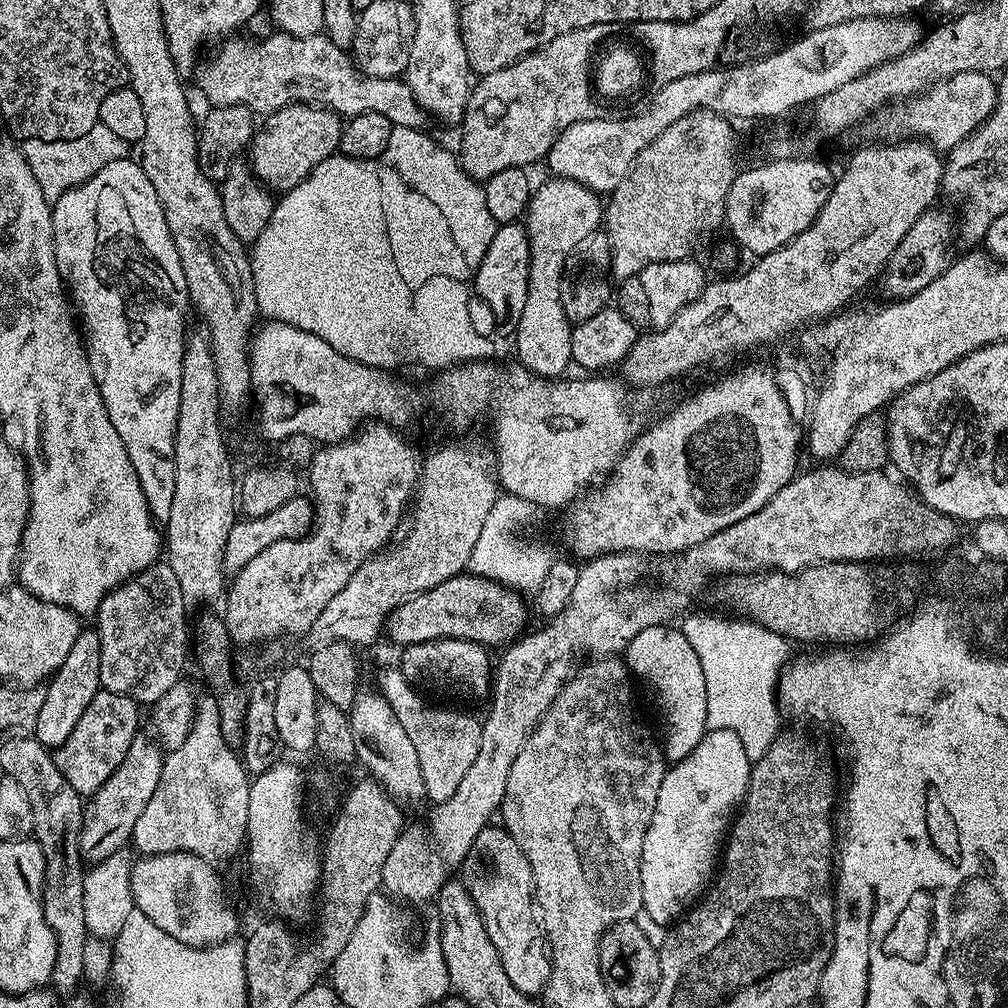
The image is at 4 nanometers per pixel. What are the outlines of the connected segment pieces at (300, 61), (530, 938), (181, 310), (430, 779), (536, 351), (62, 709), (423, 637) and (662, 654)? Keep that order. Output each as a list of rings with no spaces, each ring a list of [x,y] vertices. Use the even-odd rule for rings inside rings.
[[[277,31],[264,39],[245,38],[236,40],[228,38],[219,45],[220,53],[208,64],[204,77],[200,80],[200,88],[209,100],[209,105],[221,108],[234,104],[245,104],[254,114],[267,114],[282,110],[288,104],[318,104],[339,112],[341,117],[351,118],[358,114],[377,112],[390,118],[397,128],[425,127],[426,113],[418,106],[414,98],[414,90],[410,90],[407,79],[374,78],[365,76],[354,63],[353,57],[345,49],[336,45],[333,40],[323,34],[314,36],[288,36]]]
[[[489,826],[481,830],[478,838],[474,838],[462,865],[463,872],[462,882],[470,898],[474,898],[474,906],[480,912],[482,922],[486,926],[486,934],[490,934],[490,942],[494,942],[494,950],[498,950],[498,958],[502,958],[502,970],[506,970],[510,982],[514,982],[514,986],[522,990],[522,994],[535,997],[543,993],[552,973],[552,953],[548,950],[546,933],[534,907],[532,871],[530,862],[526,862],[526,854],[522,854],[518,842],[514,842],[507,828]]]
[[[125,158],[107,164],[102,170],[83,183],[77,183],[66,190],[52,204],[52,233],[54,234],[54,250],[56,265],[60,278],[64,282],[67,295],[78,313],[82,325],[84,347],[88,349],[90,370],[94,374],[94,382],[102,394],[102,402],[106,406],[106,414],[110,414],[110,422],[114,422],[114,430],[118,430],[118,438],[122,438],[122,446],[126,446],[126,454],[130,454],[130,462],[138,480],[142,482],[143,493],[146,494],[148,509],[157,521],[167,521],[170,514],[170,502],[174,502],[174,474],[176,470],[176,427],[178,426],[178,402],[182,394],[182,358],[186,343],[184,319],[190,313],[186,274],[182,274],[182,262],[178,258],[178,250],[174,246],[174,238],[170,238],[170,226],[166,226],[166,214],[162,210],[162,202],[158,202],[158,194],[154,194],[154,186],[150,186],[150,178],[146,178],[144,169],[135,159]]]
[[[399,667],[381,670],[378,691],[386,698],[386,702],[390,702],[402,730],[410,734],[410,742],[414,742],[414,750],[418,750],[427,799],[432,799],[431,803],[437,805],[446,802],[446,798],[458,790],[462,778],[466,778],[466,770],[474,766],[474,758],[478,758],[478,750],[482,746],[481,721],[456,708],[427,704],[412,688],[415,688],[413,681],[407,680]]]
[[[548,178],[544,185],[535,189],[532,201],[528,203],[526,227],[530,242],[530,267],[528,268],[528,297],[526,307],[522,309],[522,318],[518,318],[518,326],[514,333],[516,339],[515,359],[535,376],[545,378],[560,378],[567,368],[573,367],[572,362],[572,329],[568,323],[566,310],[562,310],[562,278],[564,263],[570,254],[583,240],[590,238],[601,227],[605,219],[605,205],[600,204],[601,197],[584,184],[563,178]]]
[[[81,630],[74,641],[74,647],[70,654],[66,654],[62,666],[47,681],[42,700],[42,710],[38,710],[38,722],[34,729],[36,739],[44,743],[45,748],[55,750],[70,738],[74,726],[78,726],[78,720],[82,714],[86,714],[86,706],[94,698],[100,687],[100,663],[102,662],[102,646],[100,634],[95,630]]]
[[[461,574],[410,598],[388,617],[386,636],[399,646],[431,640],[472,640],[475,644],[508,646],[529,627],[525,597],[514,588],[484,576]]]
[[[659,624],[650,626],[642,630],[628,643],[626,649],[626,663],[629,673],[637,681],[640,680],[652,691],[652,696],[656,699],[656,704],[660,707],[660,724],[664,727],[662,735],[662,747],[664,749],[664,759],[668,762],[675,762],[686,758],[702,742],[704,733],[709,731],[706,722],[706,674],[702,674],[702,662],[698,662],[698,654],[694,654],[694,646],[684,637],[683,631],[679,627]]]

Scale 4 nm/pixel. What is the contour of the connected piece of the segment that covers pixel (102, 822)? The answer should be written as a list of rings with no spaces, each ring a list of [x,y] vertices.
[[[137,738],[126,758],[122,758],[118,770],[87,801],[80,835],[80,855],[89,865],[102,862],[129,847],[134,825],[138,823],[138,818],[142,818],[142,810],[146,810],[146,802],[150,802],[154,790],[158,790],[165,753],[161,745],[152,740]]]

